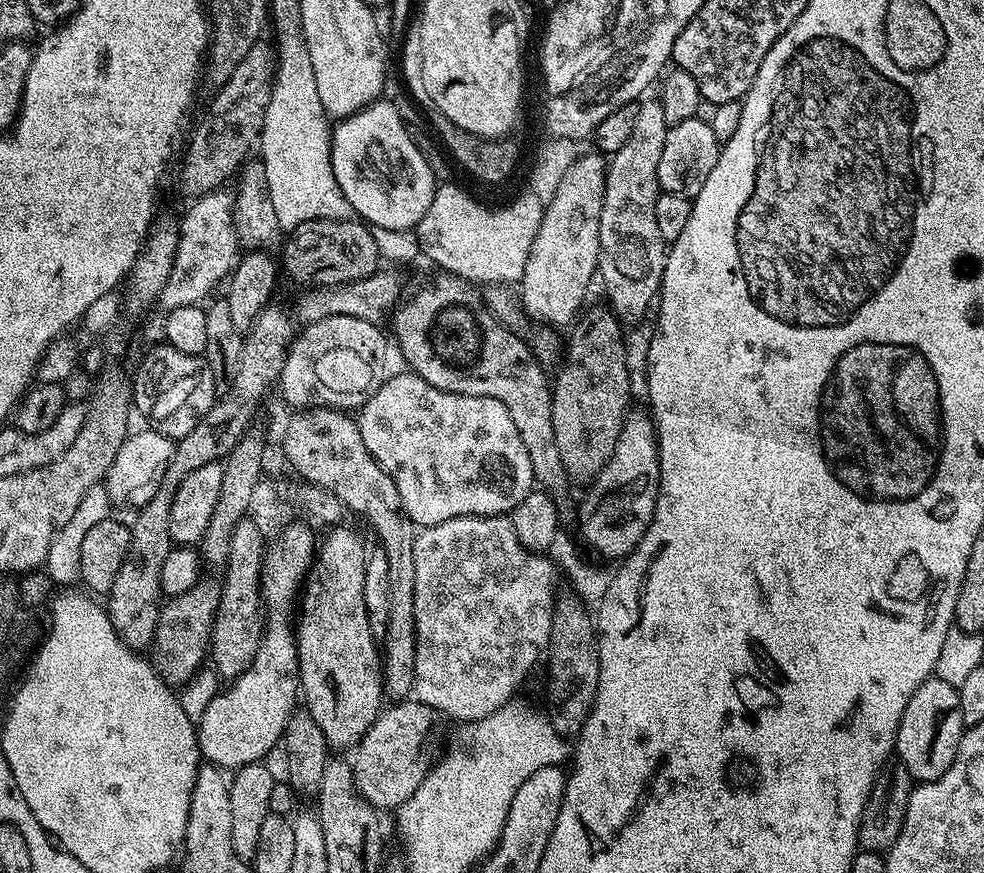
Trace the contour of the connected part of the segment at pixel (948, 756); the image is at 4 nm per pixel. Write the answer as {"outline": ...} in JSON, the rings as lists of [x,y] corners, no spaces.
{"outline":[[[933,674],[918,686],[918,690],[914,690],[914,698],[910,698],[906,705],[906,714],[902,714],[902,722],[898,726],[894,752],[906,770],[910,770],[913,781],[937,780],[950,770],[965,731],[958,688],[940,681]]]}

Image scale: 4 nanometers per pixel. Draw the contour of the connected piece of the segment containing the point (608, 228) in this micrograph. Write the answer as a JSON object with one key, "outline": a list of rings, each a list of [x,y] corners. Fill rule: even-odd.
{"outline":[[[658,98],[641,99],[638,103],[638,115],[634,121],[634,131],[630,133],[626,146],[611,153],[606,164],[604,177],[604,197],[600,215],[600,267],[598,280],[604,283],[604,292],[608,295],[607,303],[616,314],[621,325],[636,324],[648,312],[648,307],[657,303],[660,283],[664,277],[664,258],[666,241],[658,231],[658,218],[654,215],[654,202],[660,197],[658,182],[658,162],[662,159],[662,146],[666,146],[666,134],[670,125],[662,115],[662,102]]]}

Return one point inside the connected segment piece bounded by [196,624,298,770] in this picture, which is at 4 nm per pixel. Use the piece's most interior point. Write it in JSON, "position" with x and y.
{"position":[242,723]}

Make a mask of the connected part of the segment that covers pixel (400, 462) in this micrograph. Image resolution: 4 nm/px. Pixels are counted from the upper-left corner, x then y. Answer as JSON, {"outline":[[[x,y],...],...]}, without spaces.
{"outline":[[[411,370],[403,371],[398,373],[397,376],[389,375],[384,383],[380,385],[380,389],[363,404],[358,412],[358,423],[362,439],[370,454],[373,455],[374,461],[378,462],[382,470],[390,474],[390,478],[394,480],[399,497],[402,498],[402,510],[405,511],[405,514],[421,529],[445,524],[450,522],[450,518],[511,514],[514,506],[518,506],[518,502],[522,502],[522,498],[526,498],[526,494],[534,491],[534,481],[532,479],[532,463],[530,462],[530,454],[526,450],[526,442],[522,442],[522,434],[518,430],[518,426],[514,426],[514,418],[510,418],[510,410],[506,410],[506,406],[498,398],[443,392],[434,386],[430,386],[430,382],[426,382],[415,372]]]}

